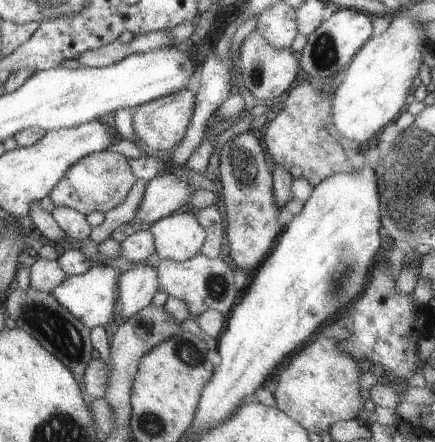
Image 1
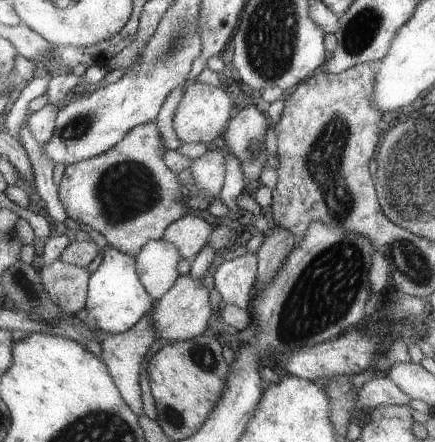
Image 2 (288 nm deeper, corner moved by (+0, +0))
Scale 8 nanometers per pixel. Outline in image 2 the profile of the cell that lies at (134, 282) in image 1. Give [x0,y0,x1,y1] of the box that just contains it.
[135,240,181,302]

